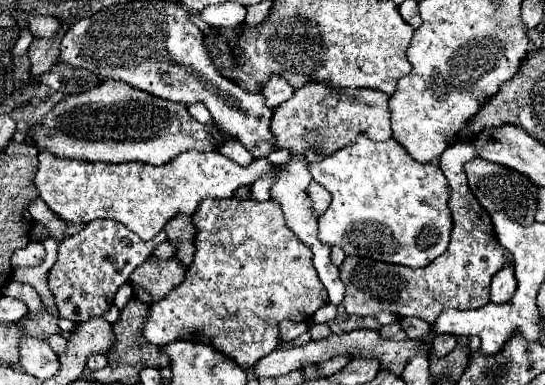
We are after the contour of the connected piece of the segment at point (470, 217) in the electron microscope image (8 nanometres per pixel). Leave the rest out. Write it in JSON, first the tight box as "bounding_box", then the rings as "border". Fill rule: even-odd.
{"bounding_box":[340,141,512,344],"border":[[[458,141],[440,155],[440,169],[446,175],[450,189],[452,189],[450,209],[452,209],[452,217],[454,217],[454,229],[452,229],[452,235],[450,235],[450,245],[448,245],[448,251],[444,255],[440,255],[436,261],[432,261],[424,269],[410,269],[410,267],[402,267],[402,265],[390,265],[390,263],[382,263],[382,261],[356,259],[356,257],[344,259],[344,263],[340,265],[340,279],[346,285],[346,297],[344,297],[342,305],[350,315],[376,315],[380,311],[388,311],[388,313],[394,313],[396,317],[424,319],[424,321],[430,323],[432,331],[428,337],[420,341],[431,344],[436,336],[434,319],[440,315],[440,311],[444,307],[466,311],[466,309],[478,309],[478,307],[482,307],[490,301],[490,281],[498,273],[498,269],[506,267],[506,263],[512,265],[512,255],[510,255],[510,251],[506,251],[498,243],[498,239],[494,235],[494,225],[490,223],[490,213],[484,211],[484,207],[478,203],[478,199],[474,199],[474,195],[468,187],[464,163],[474,159],[474,157],[478,157],[478,155],[476,155],[474,145],[470,141]]]}

